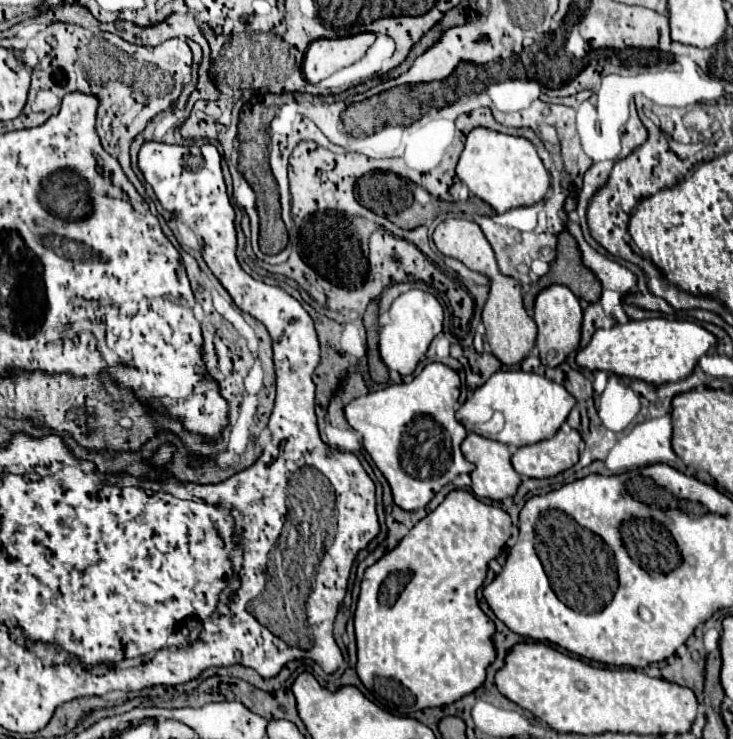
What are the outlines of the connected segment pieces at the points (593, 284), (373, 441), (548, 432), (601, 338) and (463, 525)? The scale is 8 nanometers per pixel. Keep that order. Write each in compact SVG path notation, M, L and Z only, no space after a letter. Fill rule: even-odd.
M566 229L558 235L556 259L550 263L548 275L544 275L538 283L534 283L534 293L552 283L568 287L576 297L580 295L580 299L584 299L586 303L596 303L602 293L600 281L594 277L590 269L582 265L578 245Z
M428 363L410 383L356 397L344 409L346 421L362 435L364 449L388 479L394 503L404 511L426 507L456 475L474 469L460 451L466 429L454 417L458 395L458 373L444 363Z
M498 371L480 389L474 391L472 399L468 399L456 415L466 429L476 431L476 423L486 421L492 411L500 411L506 417L506 425L500 433L490 433L488 437L506 445L522 447L550 439L566 421L574 405L574 395L570 395L562 385L546 379L544 375L526 371Z
M660 317L630 320L624 325L614 325L612 329L598 329L590 343L578 351L576 363L588 371L610 371L620 377L632 377L652 385L662 385L688 377L698 359L714 349L714 345L716 337L692 321L670 321Z
M454 489L446 495L446 499L432 511L428 513L422 521L418 521L408 533L406 537L398 543L396 549L392 549L390 553L386 553L380 561L376 561L372 567L366 569L364 573L364 579L360 583L360 594L354 612L354 630L356 636L356 643L358 643L358 663L356 663L356 671L358 671L358 677L360 681L364 683L364 687L376 695L380 695L384 701L392 703L402 715L412 715L414 711L420 711L420 709L426 709L426 707L440 707L440 705L448 705L448 703L454 703L458 701L460 697L464 695L470 695L474 693L478 687L484 685L486 681L486 669L488 665L496 659L496 647L494 647L494 633L496 633L496 627L492 623L492 619L488 619L482 609L478 607L478 601L476 601L476 591L478 587L484 583L486 579L486 573L488 573L488 561L492 561L492 557L500 555L508 537L510 537L510 527L512 527L512 521L510 521L510 515L506 511L502 511L500 507L494 507L494 505L488 505L488 503L482 503L480 499L476 499L470 491L464 491L464 489ZM392 587L402 587L398 599L392 603Z

